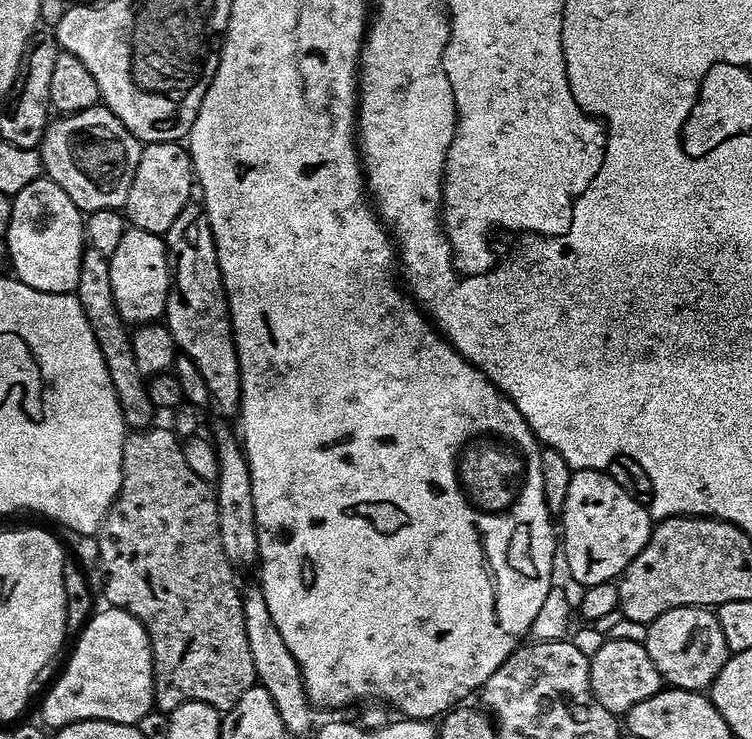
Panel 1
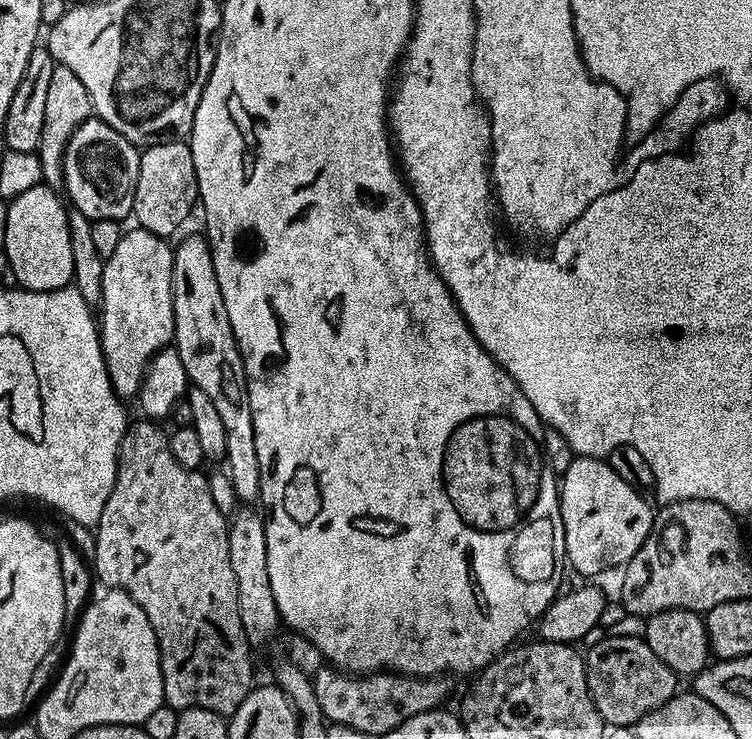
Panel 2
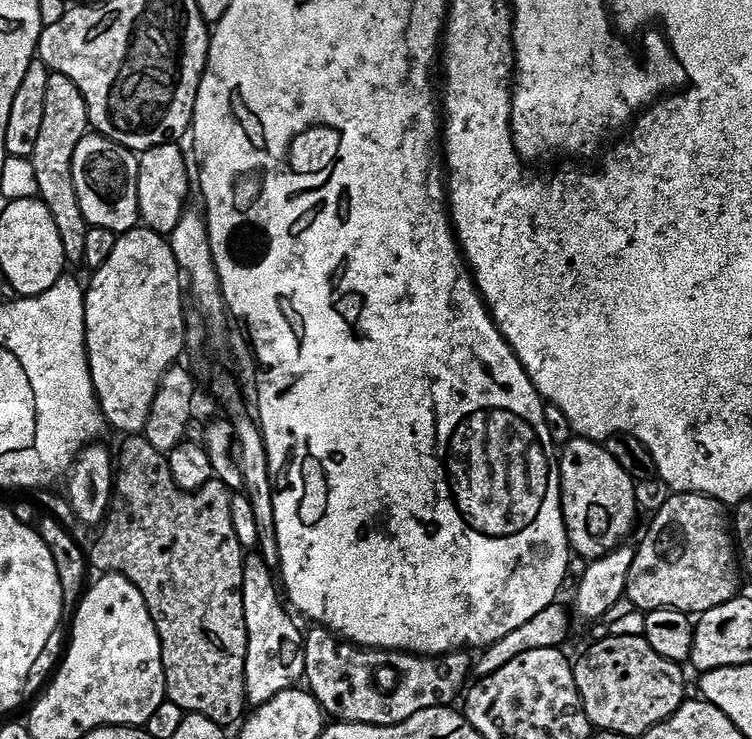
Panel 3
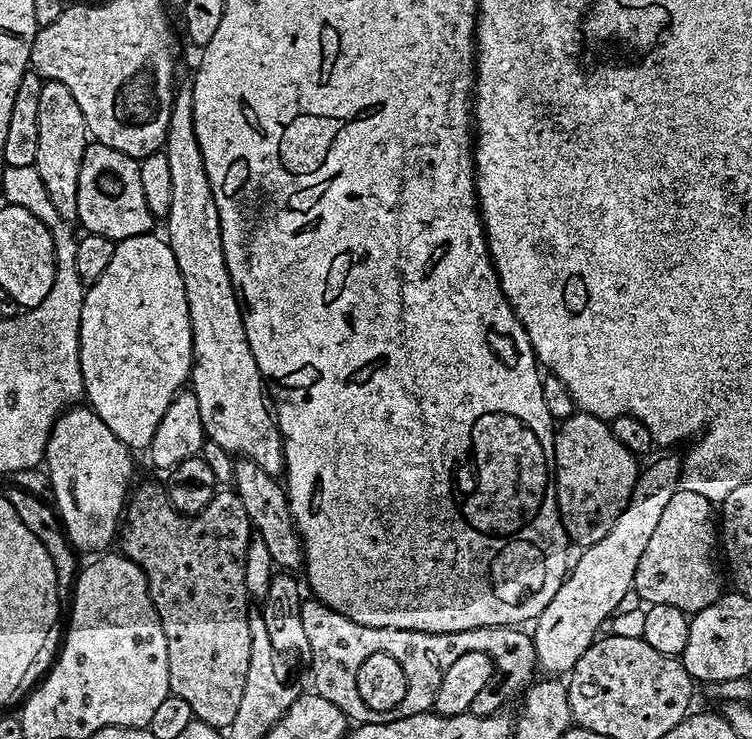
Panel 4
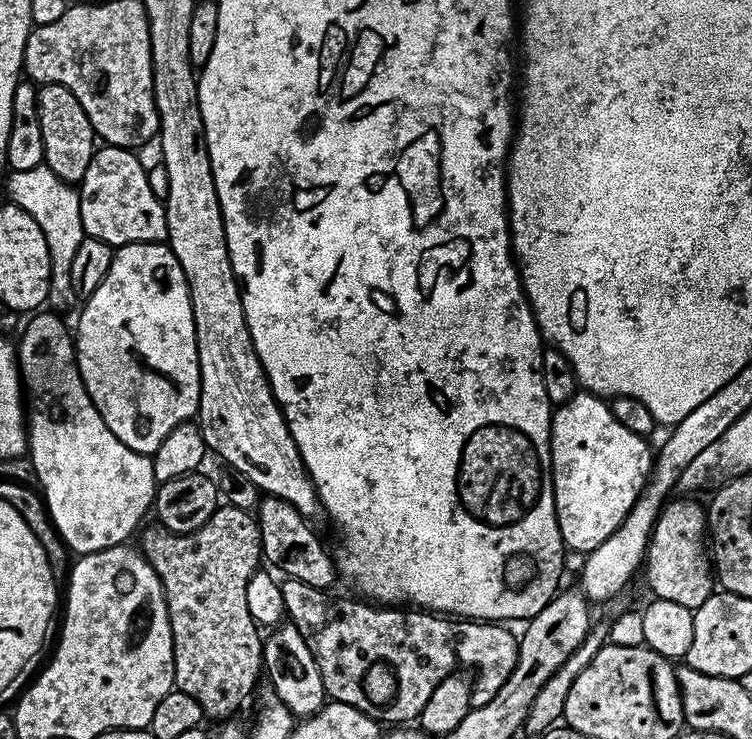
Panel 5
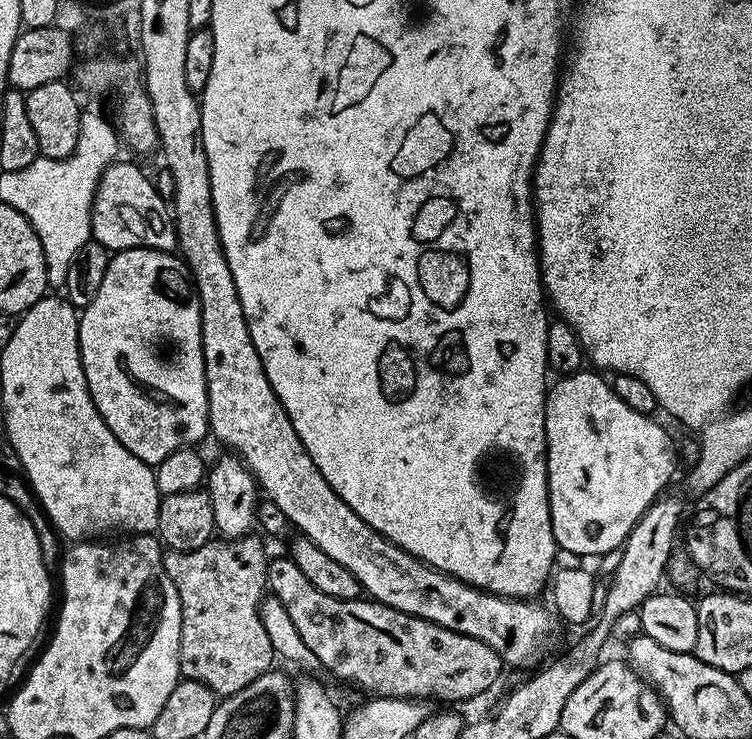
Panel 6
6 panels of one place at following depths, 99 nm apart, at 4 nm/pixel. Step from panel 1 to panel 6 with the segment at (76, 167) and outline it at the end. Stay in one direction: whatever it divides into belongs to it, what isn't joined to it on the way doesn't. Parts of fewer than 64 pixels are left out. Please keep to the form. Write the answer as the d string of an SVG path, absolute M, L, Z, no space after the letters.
M120 158L109 164L100 175L92 203L92 239L113 253L127 248L153 248L159 252L172 252L177 247L176 226L170 219L169 201L160 197L153 177L147 176L138 165L127 164L124 158Z

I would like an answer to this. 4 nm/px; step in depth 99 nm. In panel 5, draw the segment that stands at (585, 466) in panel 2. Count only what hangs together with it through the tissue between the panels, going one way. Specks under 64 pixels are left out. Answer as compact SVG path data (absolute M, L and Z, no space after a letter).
M577 391L570 402L559 405L552 414L552 489L556 503L556 517L565 549L590 553L630 514L634 502L648 483L654 463L654 448L645 437L626 430L618 418L614 418L609 401L591 392Z

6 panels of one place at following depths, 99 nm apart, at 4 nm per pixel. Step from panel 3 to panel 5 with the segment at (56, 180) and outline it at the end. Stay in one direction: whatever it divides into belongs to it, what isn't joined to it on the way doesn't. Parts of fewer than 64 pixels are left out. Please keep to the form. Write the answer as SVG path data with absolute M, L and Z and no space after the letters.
M45 84L37 91L38 126L42 126L42 146L44 162L58 178L68 184L79 185L86 174L86 166L90 166L90 158L98 147L98 137L90 126L90 118L86 118L86 110L82 110L82 102L66 90L61 84Z

